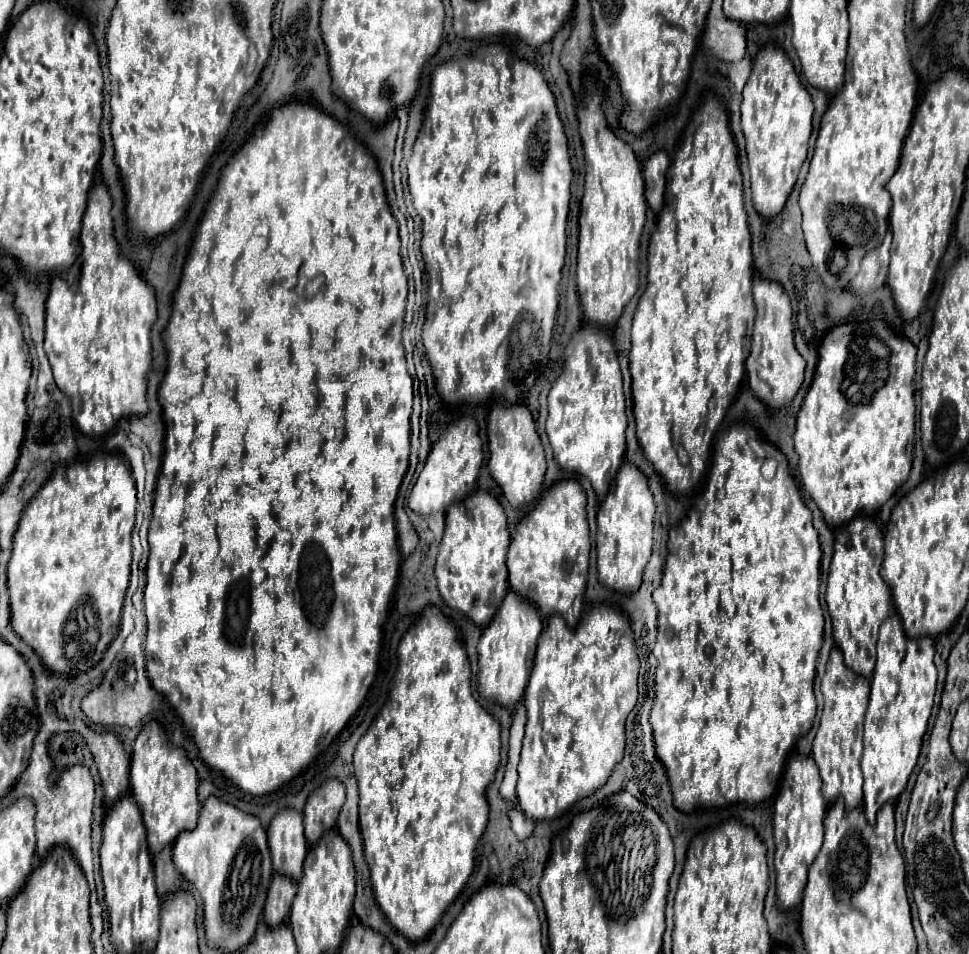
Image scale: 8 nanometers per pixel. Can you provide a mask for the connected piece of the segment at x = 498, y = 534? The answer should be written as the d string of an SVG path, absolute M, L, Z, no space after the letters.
M471 495L463 503L455 503L451 509L447 509L445 535L435 565L439 593L451 609L465 613L479 627L491 623L509 591L505 569L507 549L507 517L497 499L491 495Z

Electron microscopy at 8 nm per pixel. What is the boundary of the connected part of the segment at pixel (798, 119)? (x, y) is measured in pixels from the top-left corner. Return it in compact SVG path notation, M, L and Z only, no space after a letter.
M765 47L753 61L751 77L743 89L741 129L747 141L751 171L753 207L763 219L771 219L785 209L795 187L799 169L807 159L809 137L813 131L813 101L801 85L789 57L779 47Z

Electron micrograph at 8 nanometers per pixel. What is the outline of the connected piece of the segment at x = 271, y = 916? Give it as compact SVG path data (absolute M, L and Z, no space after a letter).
M283 875L273 877L267 903L265 903L265 913L263 913L263 919L269 927L275 929L285 923L285 919L291 913L291 903L293 903L295 893L297 893L297 885L293 879L283 877Z

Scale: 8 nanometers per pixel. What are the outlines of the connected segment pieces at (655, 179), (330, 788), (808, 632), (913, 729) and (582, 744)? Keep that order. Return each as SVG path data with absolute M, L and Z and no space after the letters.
M665 151L653 153L643 165L643 179L645 179L645 199L649 207L659 215L665 197L665 173L669 167L669 155Z
M325 781L317 791L307 799L303 817L305 817L305 837L309 845L315 845L325 831L333 829L339 817L339 811L345 803L345 789L341 781Z
M741 425L737 429L727 431L717 439L713 465L709 471L707 487L701 495L701 503L695 503L689 517L671 529L669 533L669 555L663 573L663 581L659 589L655 589L655 605L659 609L659 633L655 643L657 671L655 671L655 703L649 715L653 727L653 743L659 759L667 769L667 779L673 791L675 807L683 813L691 813L697 807L723 807L723 805L757 805L771 797L777 789L781 773L787 763L787 755L793 751L795 741L805 735L815 719L815 665L817 655L823 643L823 609L819 605L819 563L821 563L821 547L817 539L817 531L811 521L811 511L803 503L799 489L789 473L789 465L785 457L779 457L779 451L771 447L771 457L779 461L777 475L767 481L761 475L761 459L751 451L749 437L753 429Z
M891 613L891 617L881 625L877 643L877 667L871 677L871 699L865 713L861 761L865 775L863 813L871 825L875 825L875 813L879 807L887 801L895 801L901 795L913 767L917 765L937 683L933 655L935 641L931 637L905 637L897 613Z
M589 605L577 627L565 625L559 617L549 617L539 637L535 667L525 691L527 725L521 749L517 807L531 821L549 821L561 817L573 803L603 787L625 751L625 719L637 703L639 657L631 623L615 607Z

